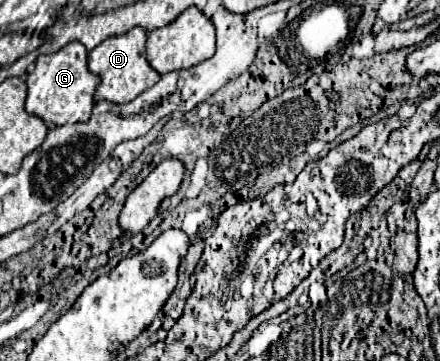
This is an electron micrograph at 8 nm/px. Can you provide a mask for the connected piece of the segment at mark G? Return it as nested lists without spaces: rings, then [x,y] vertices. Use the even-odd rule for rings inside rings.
[[[71,43],[57,53],[39,55],[35,69],[27,75],[27,101],[25,111],[43,119],[47,125],[79,123],[91,117],[93,91],[99,85],[99,77],[87,69],[87,51],[81,43]]]

